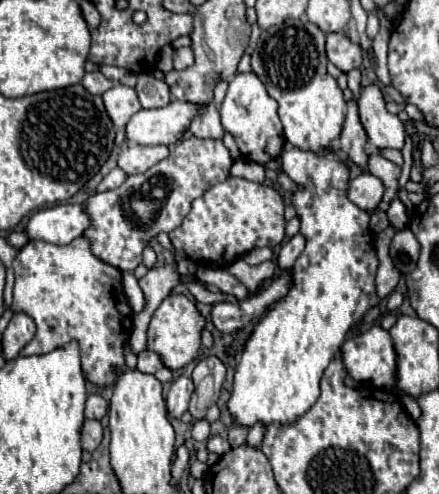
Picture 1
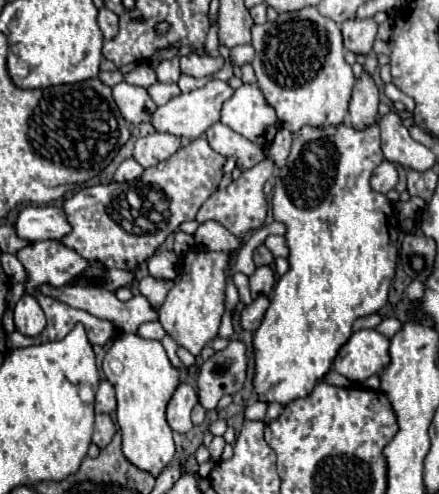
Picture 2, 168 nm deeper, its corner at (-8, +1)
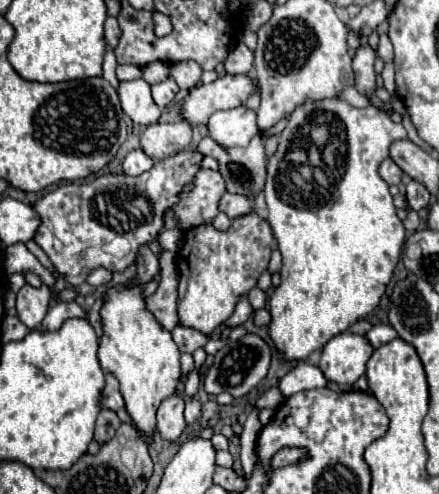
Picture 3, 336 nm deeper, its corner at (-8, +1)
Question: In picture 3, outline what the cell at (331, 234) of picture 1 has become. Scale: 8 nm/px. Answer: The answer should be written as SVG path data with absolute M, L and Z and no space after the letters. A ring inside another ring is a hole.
M340 98L308 102L300 108L296 108L292 118L288 118L288 126L284 128L284 132L280 136L278 152L268 160L268 178L266 178L266 188L264 188L266 204L268 204L268 210L270 210L268 222L274 230L274 238L278 242L280 252L282 252L282 272L280 272L282 282L274 290L274 294L270 296L270 316L272 316L272 320L268 324L268 334L270 334L276 350L282 354L284 360L306 360L312 352L320 352L328 344L330 338L346 332L356 320L368 316L380 304L380 298L386 292L386 286L392 280L394 268L400 260L400 252L402 252L402 244L404 244L404 226L402 226L402 220L396 216L396 206L392 202L392 194L388 192L388 184L378 176L378 166L382 164L382 160L388 158L390 142L402 140L402 138L406 138L404 126L394 124L378 108L374 108L374 106L354 108ZM300 166L310 166L312 174L300 174L298 172Z

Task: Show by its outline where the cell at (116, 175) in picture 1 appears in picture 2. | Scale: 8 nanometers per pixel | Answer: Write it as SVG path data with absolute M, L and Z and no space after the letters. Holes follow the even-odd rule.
M126 158L126 160L118 166L118 170L116 170L116 174L114 174L114 180L116 180L116 182L132 182L132 180L140 178L142 172L144 172L144 168L142 168L134 158Z

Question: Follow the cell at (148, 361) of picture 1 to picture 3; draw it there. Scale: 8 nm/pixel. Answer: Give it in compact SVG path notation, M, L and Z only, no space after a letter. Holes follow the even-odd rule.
M176 326L172 330L172 338L180 352L190 352L190 354L198 348L204 348L204 344L208 342L208 338L204 334L192 332L192 328L180 328L180 326Z

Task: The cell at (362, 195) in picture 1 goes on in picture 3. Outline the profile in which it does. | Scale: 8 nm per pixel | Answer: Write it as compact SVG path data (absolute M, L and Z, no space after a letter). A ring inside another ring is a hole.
M386 158L382 164L380 164L380 178L388 184L400 184L400 178L402 178L402 170L390 160Z

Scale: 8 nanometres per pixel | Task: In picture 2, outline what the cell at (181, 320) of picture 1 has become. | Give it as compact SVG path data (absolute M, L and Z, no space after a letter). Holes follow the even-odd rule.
M190 250L182 260L180 278L170 288L164 304L160 306L160 324L162 328L184 348L188 348L195 357L200 350L218 334L222 316L226 312L226 278L230 266L230 252L208 252L208 250Z

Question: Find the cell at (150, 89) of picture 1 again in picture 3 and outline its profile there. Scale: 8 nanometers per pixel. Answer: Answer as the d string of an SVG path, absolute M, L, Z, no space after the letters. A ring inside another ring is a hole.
M166 78L164 82L152 86L152 98L158 104L158 108L162 108L162 110L174 100L176 94L178 94L178 84L174 82L174 78Z

